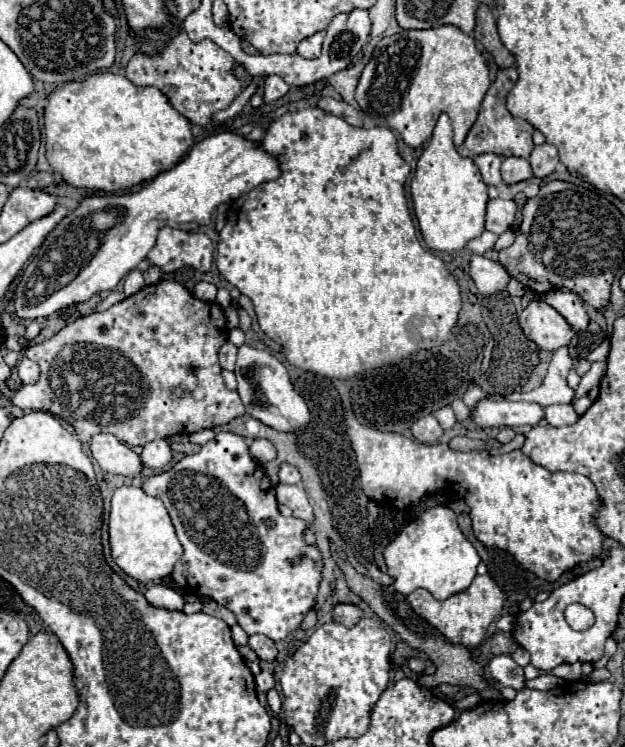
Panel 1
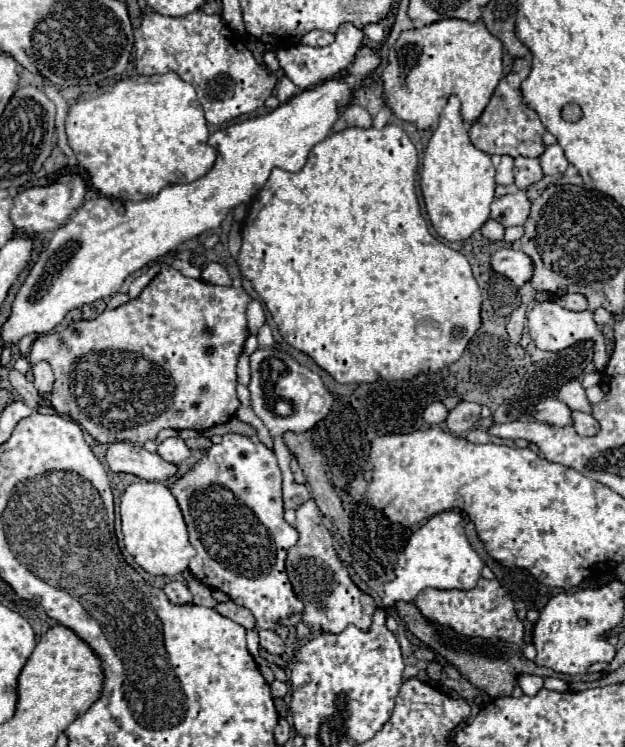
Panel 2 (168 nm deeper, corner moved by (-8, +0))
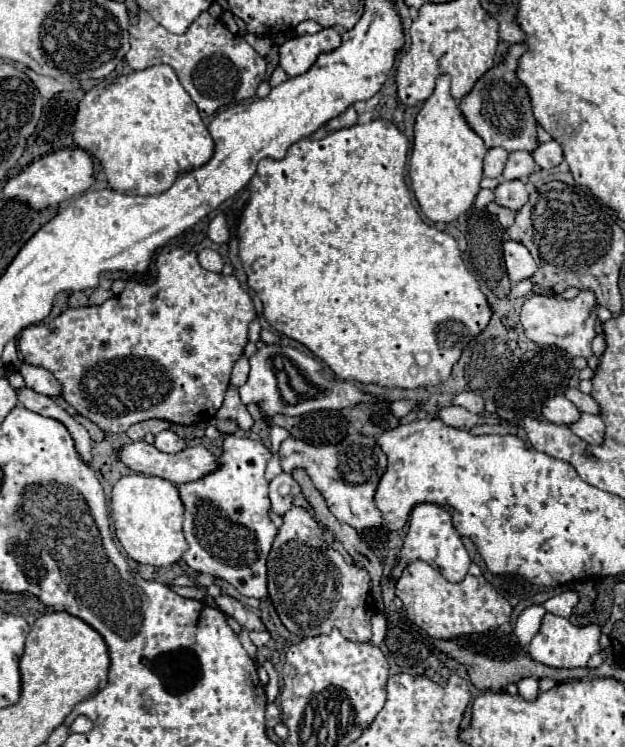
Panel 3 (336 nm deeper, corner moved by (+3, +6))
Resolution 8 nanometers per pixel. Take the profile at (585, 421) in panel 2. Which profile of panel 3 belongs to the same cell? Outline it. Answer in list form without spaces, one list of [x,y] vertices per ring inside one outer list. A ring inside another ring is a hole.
[[[581,414],[579,420],[573,422],[569,428],[571,428],[579,438],[583,438],[585,442],[597,444],[597,442],[601,442],[601,438],[603,438],[605,424],[601,422],[599,416],[593,416],[593,414]]]

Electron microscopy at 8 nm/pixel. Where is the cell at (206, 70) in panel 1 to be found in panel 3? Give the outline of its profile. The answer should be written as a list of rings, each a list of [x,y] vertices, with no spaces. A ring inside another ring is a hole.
[[[139,10],[139,22],[131,26],[131,48],[125,56],[133,70],[143,70],[155,64],[169,64],[181,80],[187,94],[197,104],[201,116],[211,116],[217,110],[249,100],[255,96],[257,86],[265,78],[265,60],[245,42],[243,36],[231,34],[221,20],[203,12],[185,34],[173,34],[157,24],[147,12]]]

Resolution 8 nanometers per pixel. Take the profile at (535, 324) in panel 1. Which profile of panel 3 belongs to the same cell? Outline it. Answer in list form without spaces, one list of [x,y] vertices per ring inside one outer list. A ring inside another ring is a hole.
[[[581,290],[581,294],[573,300],[557,300],[553,296],[531,296],[521,308],[521,326],[525,330],[525,336],[535,344],[559,346],[571,356],[591,358],[591,342],[595,338],[595,296],[589,290]]]

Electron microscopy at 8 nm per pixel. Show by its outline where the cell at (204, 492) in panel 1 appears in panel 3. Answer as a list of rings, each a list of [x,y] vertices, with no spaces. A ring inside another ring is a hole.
[[[225,436],[221,454],[217,456],[217,470],[195,482],[177,486],[185,506],[183,534],[189,542],[189,550],[183,554],[183,560],[187,566],[195,572],[227,580],[243,596],[259,600],[269,596],[267,554],[279,534],[277,526],[269,518],[269,482],[265,480],[269,456],[271,452],[261,440]]]

